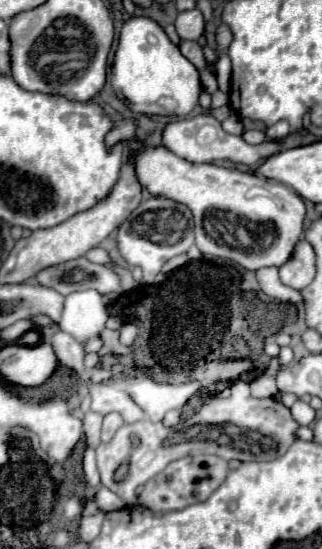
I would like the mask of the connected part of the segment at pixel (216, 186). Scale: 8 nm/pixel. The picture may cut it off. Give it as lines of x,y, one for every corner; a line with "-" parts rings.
118,115
114,119
112,129
104,137
108,147
114,147
118,143
126,145
128,155
132,155
134,171
138,183
154,197
168,197
172,201
178,201
186,205
194,215
194,233
196,233
196,247
210,259
226,259
234,263
236,267
242,267
246,271
258,271
262,267
282,267
288,259
292,259
294,249
304,233
304,215
306,207
298,193
294,193
290,187
262,179
258,175
250,175
238,169
226,169
226,167
214,167
212,163
192,163
186,161
174,153
170,153
164,145
152,147
146,141
142,141
136,133
136,125
124,115

